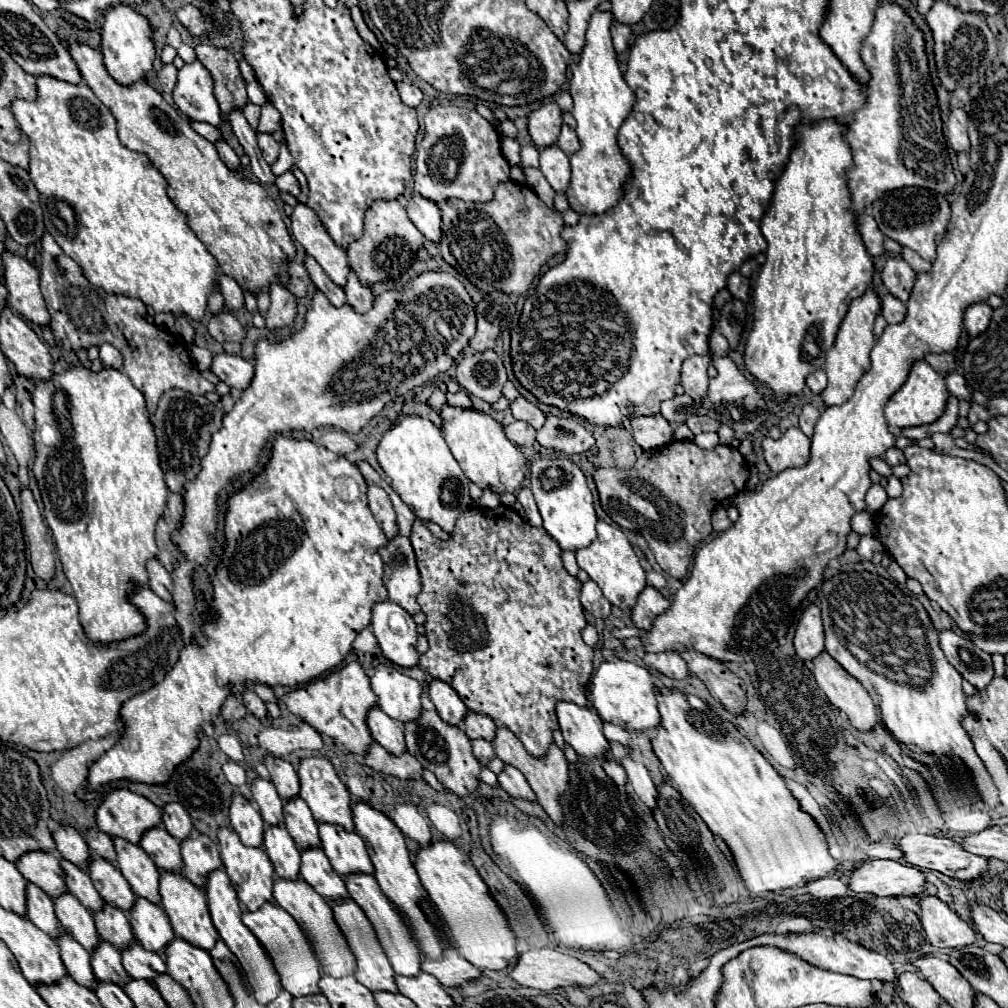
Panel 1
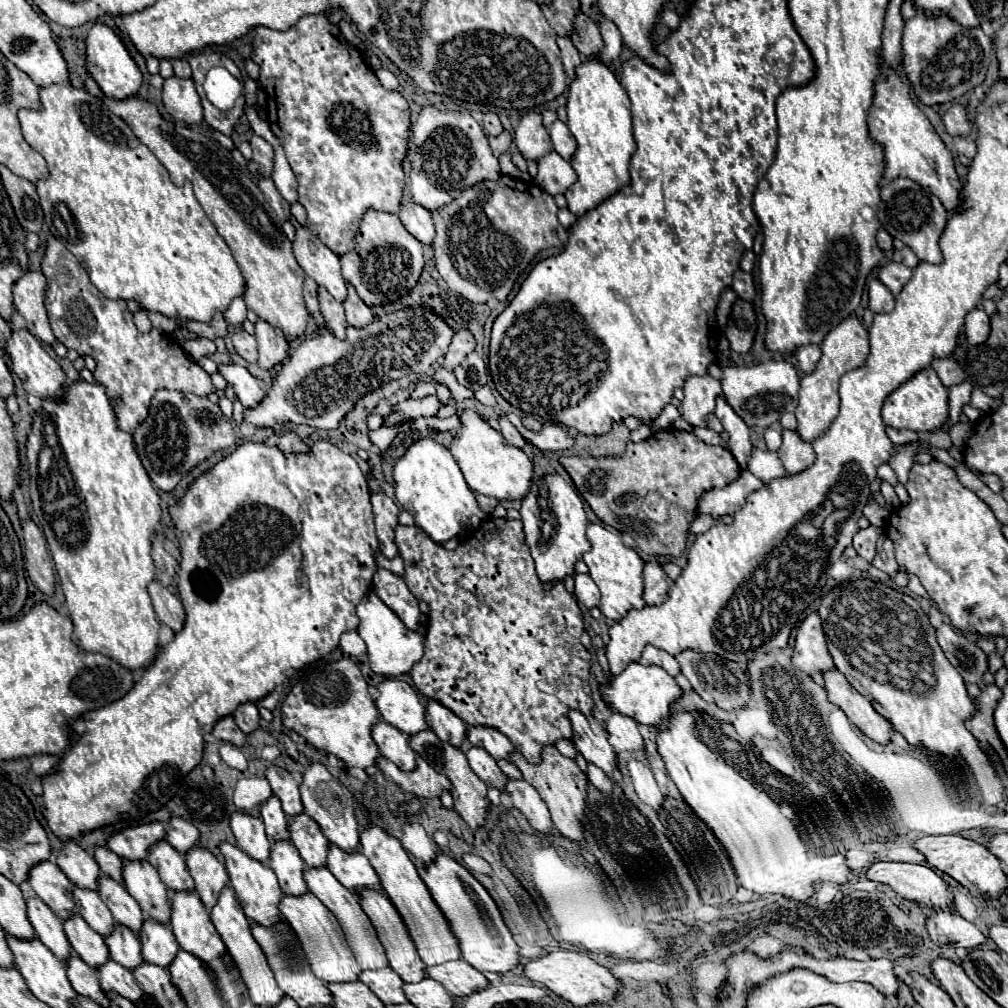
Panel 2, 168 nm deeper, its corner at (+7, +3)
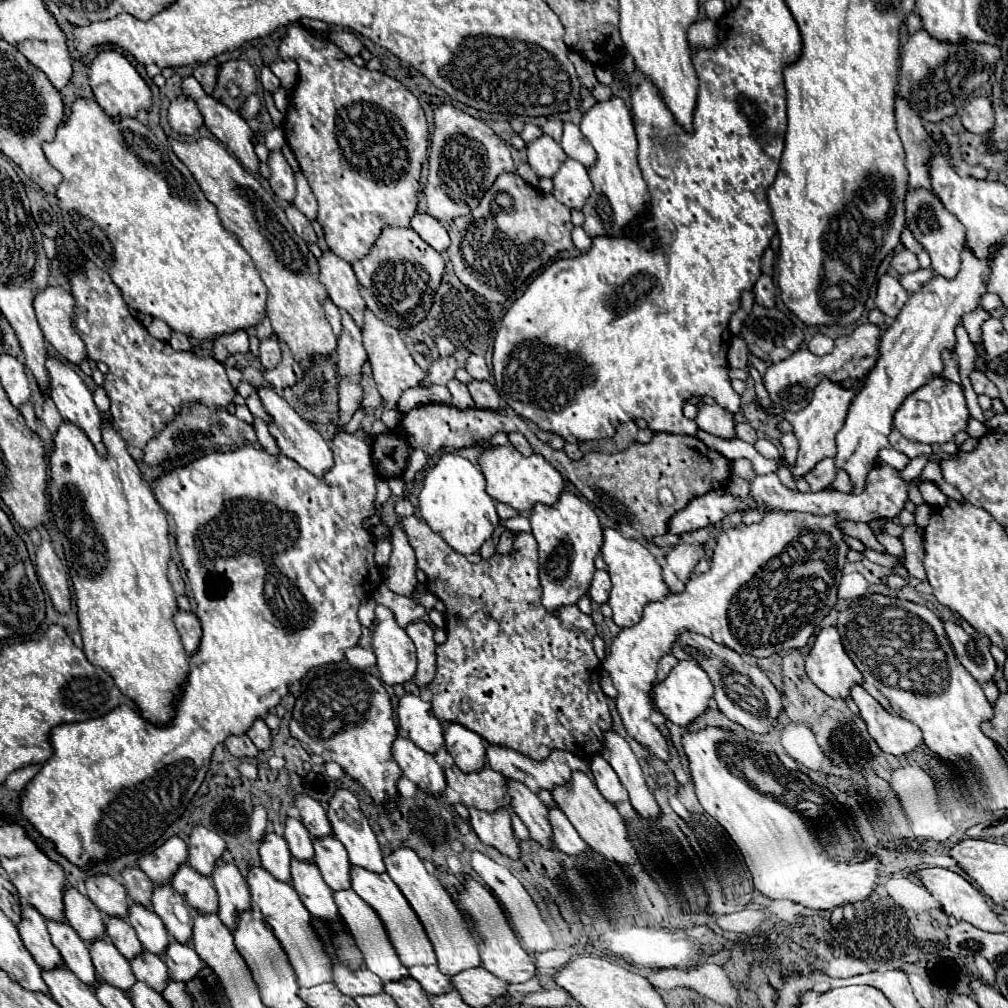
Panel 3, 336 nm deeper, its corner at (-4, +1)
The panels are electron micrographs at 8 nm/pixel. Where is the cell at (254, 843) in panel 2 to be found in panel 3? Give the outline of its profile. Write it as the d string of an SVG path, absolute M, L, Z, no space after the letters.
M267 833L261 839L259 845L259 857L261 857L261 865L279 881L289 881L291 873L289 873L289 861L291 861L291 853L287 847L287 841L277 835L277 833Z

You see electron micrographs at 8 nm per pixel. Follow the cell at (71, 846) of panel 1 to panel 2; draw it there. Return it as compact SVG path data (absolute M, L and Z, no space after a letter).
M66 841L62 851L58 853L58 867L66 873L70 883L82 889L98 891L100 867L92 855L88 855L74 841Z

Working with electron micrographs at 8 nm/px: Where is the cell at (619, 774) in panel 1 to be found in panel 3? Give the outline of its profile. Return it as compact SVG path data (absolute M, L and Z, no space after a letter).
M595 755L593 761L591 761L591 771L593 771L593 777L595 777L595 785L597 789L601 791L601 795L617 805L617 803L623 803L627 801L627 789L621 785L617 773L613 771L613 767L601 757L601 755Z

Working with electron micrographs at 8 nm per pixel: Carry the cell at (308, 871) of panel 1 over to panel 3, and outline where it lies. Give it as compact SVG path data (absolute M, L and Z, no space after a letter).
M343 889L343 891L335 891L333 893L333 899L339 907L339 915L343 917L345 925L349 927L349 933L353 935L355 939L355 945L359 947L359 951L363 953L363 961L365 961L365 967L369 971L373 971L381 981L397 981L397 979L403 979L409 975L407 967L399 961L389 937L387 937L387 931L379 919L379 915L353 891L353 889Z

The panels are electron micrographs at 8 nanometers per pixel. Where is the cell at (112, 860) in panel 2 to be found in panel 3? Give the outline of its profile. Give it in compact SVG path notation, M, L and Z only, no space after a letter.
M127 867L121 871L121 877L123 877L123 883L125 883L125 889L127 889L127 895L149 907L151 903L151 893L153 893L153 883L151 879L147 879L147 875L143 875L143 871L139 867Z

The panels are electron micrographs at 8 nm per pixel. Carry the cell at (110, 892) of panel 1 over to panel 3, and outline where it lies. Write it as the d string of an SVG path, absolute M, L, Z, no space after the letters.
M131 903L127 911L127 921L135 929L141 945L145 951L151 951L155 955L161 955L169 943L167 939L167 929L163 921L147 907L139 903Z

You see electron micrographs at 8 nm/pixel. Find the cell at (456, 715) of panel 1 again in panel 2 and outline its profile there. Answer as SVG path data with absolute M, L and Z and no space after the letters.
M430 701L426 707L426 721L428 727L440 737L440 741L446 741L458 749L462 747L468 725L450 709L444 709L444 705L440 705L438 701Z

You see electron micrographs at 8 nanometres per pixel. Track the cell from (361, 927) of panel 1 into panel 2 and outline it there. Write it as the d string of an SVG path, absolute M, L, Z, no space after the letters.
M390 967L380 969L380 971L362 971L360 973L360 981L366 983L380 997L380 1001L386 1003L386 1005L408 1003L404 991L402 991L404 981Z

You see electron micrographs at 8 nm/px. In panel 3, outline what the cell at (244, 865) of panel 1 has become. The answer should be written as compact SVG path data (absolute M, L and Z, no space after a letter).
M255 865L249 867L247 885L251 891L251 901L261 909L265 921L271 925L275 937L279 939L283 951L287 953L289 963L295 969L299 987L313 987L313 985L331 981L331 967L333 967L331 959L325 953L323 943L319 941L315 929L311 927L311 915L303 907L297 891L289 883L275 879L269 871L265 871L263 867L255 867Z

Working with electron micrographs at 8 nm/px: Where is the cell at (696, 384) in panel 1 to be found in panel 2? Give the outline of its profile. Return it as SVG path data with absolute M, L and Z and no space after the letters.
M690 377L684 385L682 419L692 427L708 427L706 417L714 413L714 399L720 391L722 385L714 377Z

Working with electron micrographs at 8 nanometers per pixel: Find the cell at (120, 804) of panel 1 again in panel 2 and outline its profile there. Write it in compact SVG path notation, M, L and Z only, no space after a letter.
M162 823L128 827L110 837L108 849L126 861L144 861L148 857L148 849L164 837L166 831Z

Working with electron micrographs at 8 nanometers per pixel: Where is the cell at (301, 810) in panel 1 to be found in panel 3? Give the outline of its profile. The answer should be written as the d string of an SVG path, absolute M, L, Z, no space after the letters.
M327 835L323 839L313 837L313 849L315 849L315 865L319 867L325 883L331 889L349 889L349 857L341 841L333 835Z

